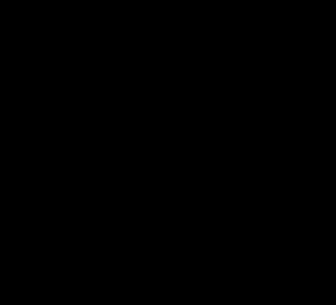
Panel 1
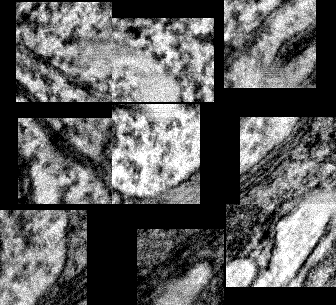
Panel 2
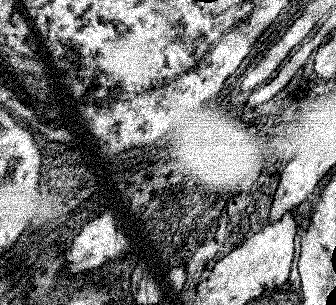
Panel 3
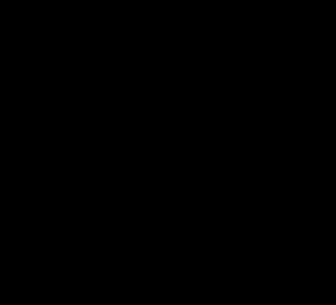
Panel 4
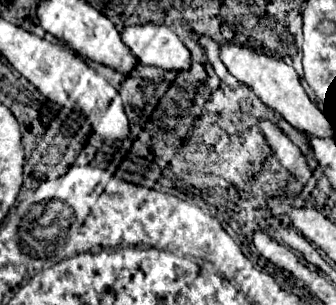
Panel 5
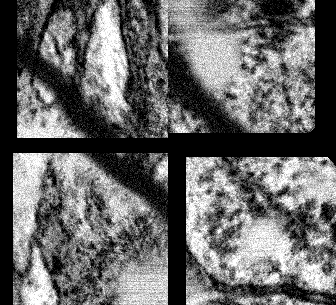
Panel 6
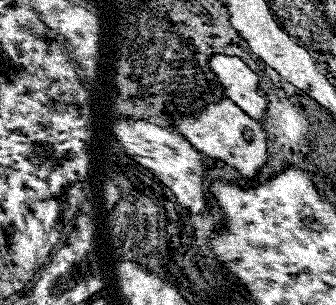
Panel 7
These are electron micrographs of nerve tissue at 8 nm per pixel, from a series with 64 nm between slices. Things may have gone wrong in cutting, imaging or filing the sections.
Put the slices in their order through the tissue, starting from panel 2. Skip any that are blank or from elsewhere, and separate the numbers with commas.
2, 5, 6, 3, 7

